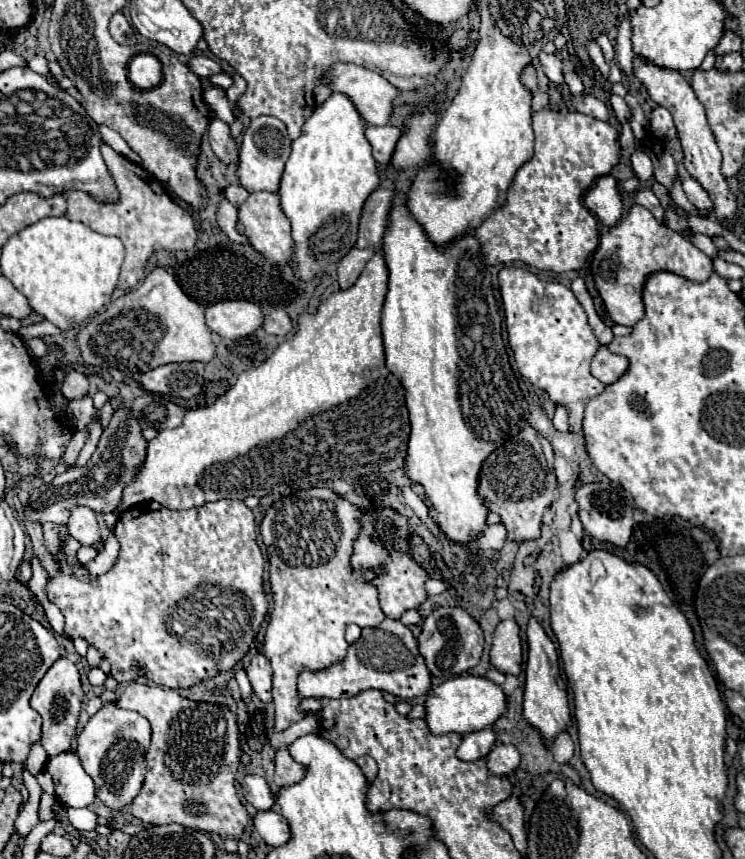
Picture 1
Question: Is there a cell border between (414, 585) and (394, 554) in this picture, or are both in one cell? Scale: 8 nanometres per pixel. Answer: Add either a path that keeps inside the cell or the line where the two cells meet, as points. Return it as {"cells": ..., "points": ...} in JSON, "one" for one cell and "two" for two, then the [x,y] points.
{"cells":"one","points":[[412,569]]}

